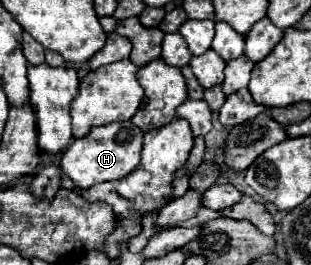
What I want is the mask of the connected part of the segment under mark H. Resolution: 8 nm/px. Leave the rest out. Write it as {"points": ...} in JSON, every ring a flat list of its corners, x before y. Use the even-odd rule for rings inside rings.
{"points":[[129,120,93,128,85,138,73,140,69,144,69,148,65,150,61,158,61,168,73,180,75,188,79,190,87,190,99,182,113,182,113,180,127,176,129,172,137,168,139,154,141,154,141,142,143,142,141,128,133,126]]}

